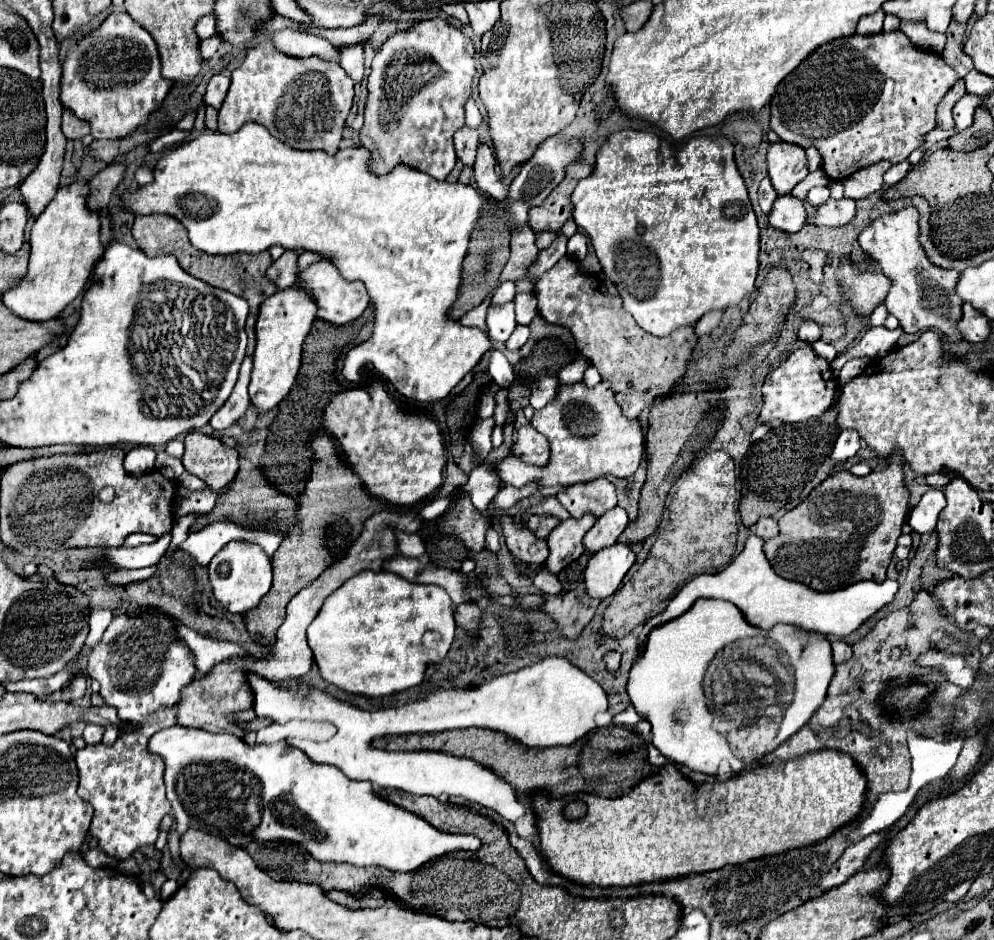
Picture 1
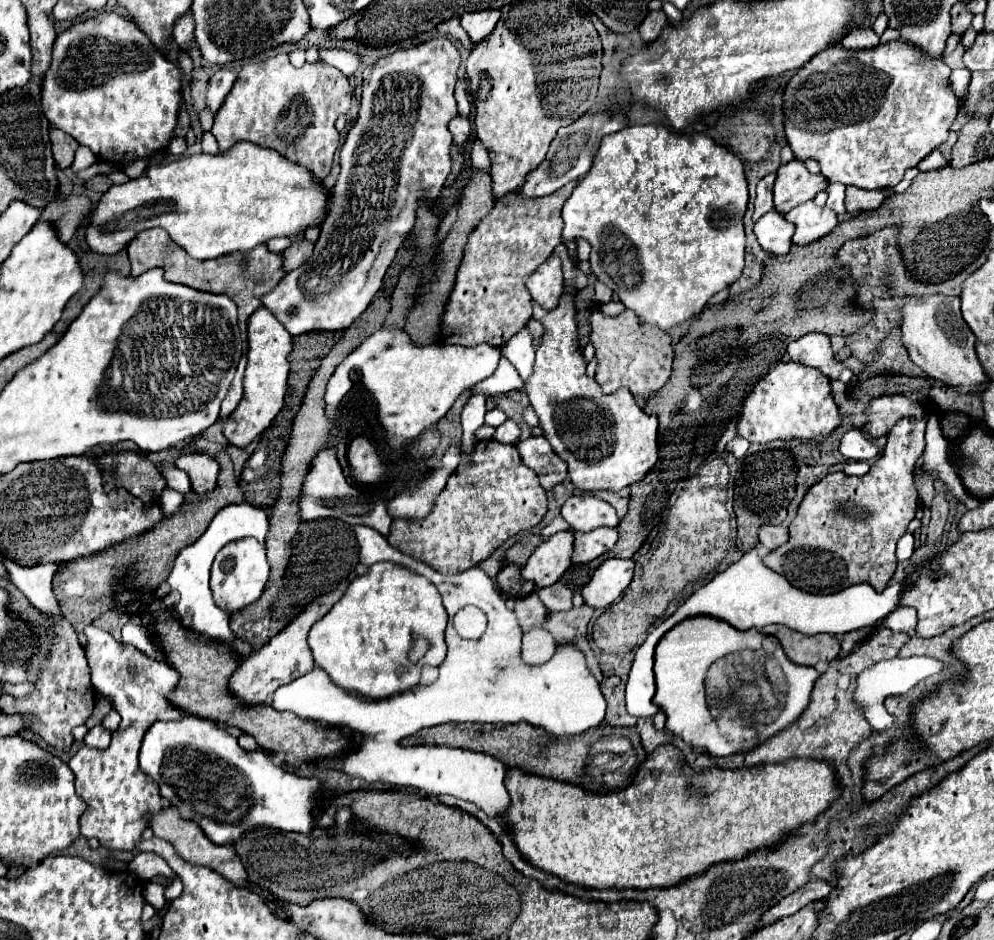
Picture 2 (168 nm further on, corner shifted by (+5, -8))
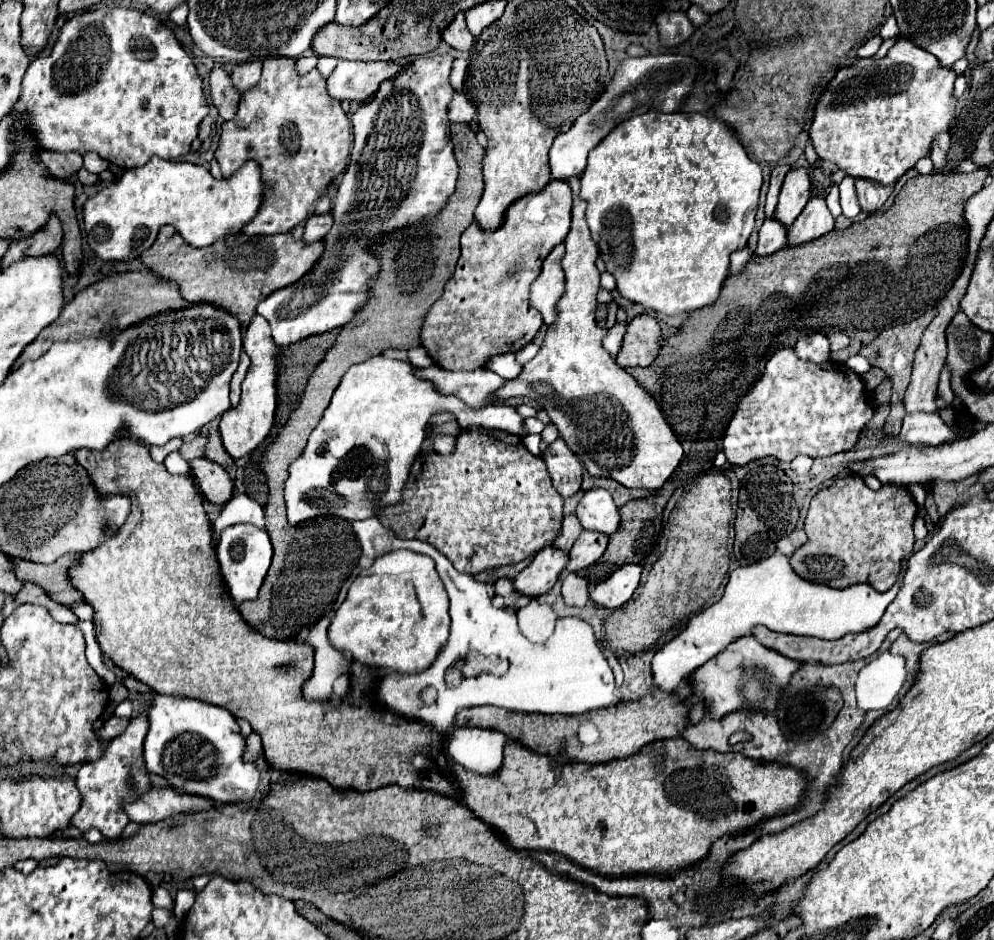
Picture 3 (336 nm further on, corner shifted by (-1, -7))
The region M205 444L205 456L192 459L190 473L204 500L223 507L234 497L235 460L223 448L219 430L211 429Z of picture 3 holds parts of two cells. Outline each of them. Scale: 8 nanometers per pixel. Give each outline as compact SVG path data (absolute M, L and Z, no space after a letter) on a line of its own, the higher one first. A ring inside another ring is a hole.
M211 429L208 434L205 444L205 458L218 463L220 467L225 468L225 471L227 471L232 479L235 478L235 460L233 460L223 448L219 430Z
M199 457L190 462L190 473L204 500L223 507L234 497L234 480L218 463Z

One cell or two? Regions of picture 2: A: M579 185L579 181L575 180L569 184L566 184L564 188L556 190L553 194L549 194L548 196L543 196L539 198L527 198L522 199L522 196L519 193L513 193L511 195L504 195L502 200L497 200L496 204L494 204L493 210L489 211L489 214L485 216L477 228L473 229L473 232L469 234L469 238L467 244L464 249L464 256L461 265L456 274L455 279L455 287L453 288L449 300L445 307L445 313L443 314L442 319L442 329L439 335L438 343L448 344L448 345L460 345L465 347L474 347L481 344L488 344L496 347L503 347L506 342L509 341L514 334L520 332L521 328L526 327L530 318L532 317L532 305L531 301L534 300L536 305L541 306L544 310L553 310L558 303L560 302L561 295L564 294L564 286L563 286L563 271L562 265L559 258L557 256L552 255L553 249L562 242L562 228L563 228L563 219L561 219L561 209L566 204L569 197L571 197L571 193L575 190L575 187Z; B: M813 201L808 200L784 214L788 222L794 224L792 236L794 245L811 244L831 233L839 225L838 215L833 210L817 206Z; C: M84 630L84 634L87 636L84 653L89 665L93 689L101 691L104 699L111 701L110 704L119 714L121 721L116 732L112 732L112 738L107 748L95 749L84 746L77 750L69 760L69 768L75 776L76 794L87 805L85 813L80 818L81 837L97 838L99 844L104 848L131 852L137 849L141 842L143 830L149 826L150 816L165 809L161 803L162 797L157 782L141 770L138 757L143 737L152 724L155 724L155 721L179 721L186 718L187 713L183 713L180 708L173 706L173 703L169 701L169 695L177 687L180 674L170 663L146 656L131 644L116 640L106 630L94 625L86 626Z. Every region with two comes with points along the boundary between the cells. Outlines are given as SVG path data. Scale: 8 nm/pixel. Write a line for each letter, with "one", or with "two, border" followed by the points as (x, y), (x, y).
A: two, border (551, 256), (545, 259), (525, 280), (525, 287), (532, 299)
B: one
C: one

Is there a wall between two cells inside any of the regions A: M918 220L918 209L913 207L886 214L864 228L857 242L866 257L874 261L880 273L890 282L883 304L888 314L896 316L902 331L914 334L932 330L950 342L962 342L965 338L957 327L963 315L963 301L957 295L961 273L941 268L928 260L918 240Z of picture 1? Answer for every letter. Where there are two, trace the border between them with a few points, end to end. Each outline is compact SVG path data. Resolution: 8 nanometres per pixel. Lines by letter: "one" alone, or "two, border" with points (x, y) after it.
A: one

